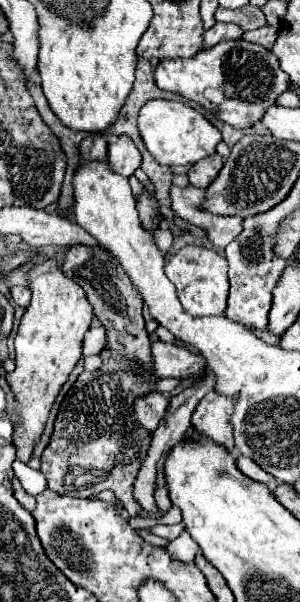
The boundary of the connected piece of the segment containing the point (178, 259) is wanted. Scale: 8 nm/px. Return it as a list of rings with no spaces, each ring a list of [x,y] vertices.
[[[184,246],[176,254],[170,256],[164,266],[166,276],[176,286],[182,308],[196,318],[202,316],[224,316],[226,312],[226,296],[228,296],[228,276],[226,276],[226,258],[218,252],[204,246]]]

